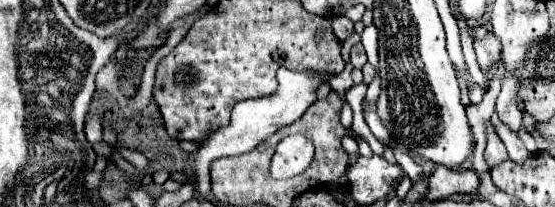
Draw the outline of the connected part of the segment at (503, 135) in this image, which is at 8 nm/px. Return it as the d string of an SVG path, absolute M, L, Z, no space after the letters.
M492 113L492 123L494 123L494 127L496 127L496 131L498 131L500 139L504 141L504 145L506 145L508 155L510 155L510 159L512 159L512 161L522 163L524 159L528 159L528 157L530 157L530 151L524 147L522 139L520 139L520 133L518 133L518 131L512 131L506 123L502 125L502 123L500 123L498 113Z

